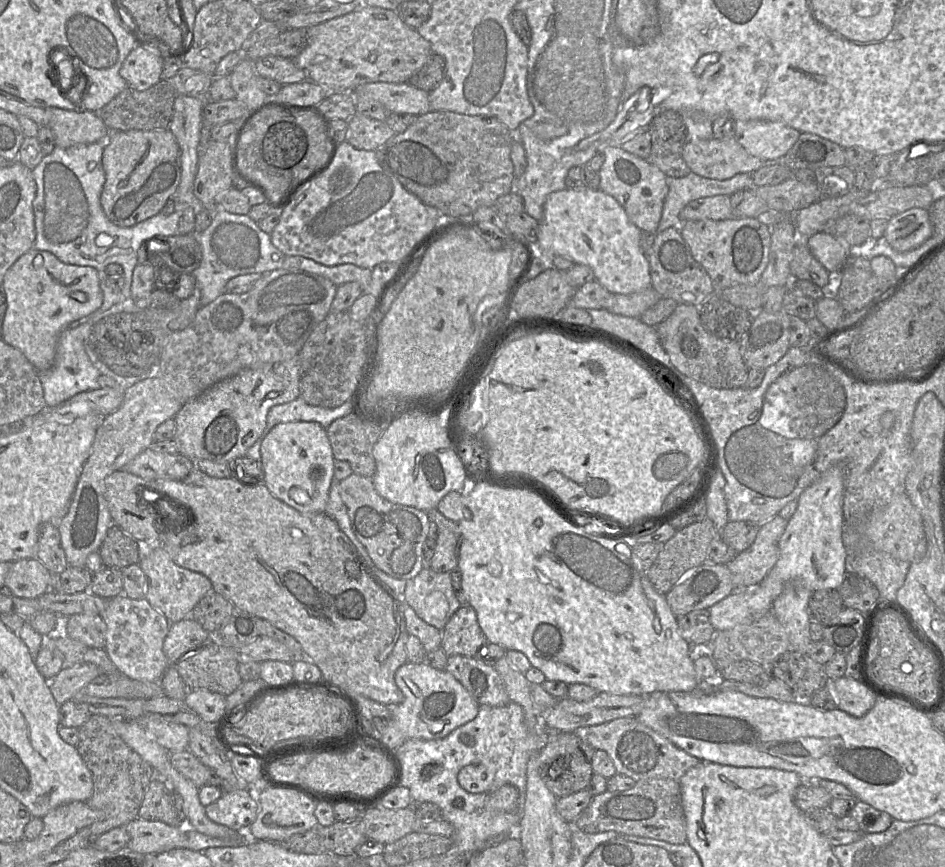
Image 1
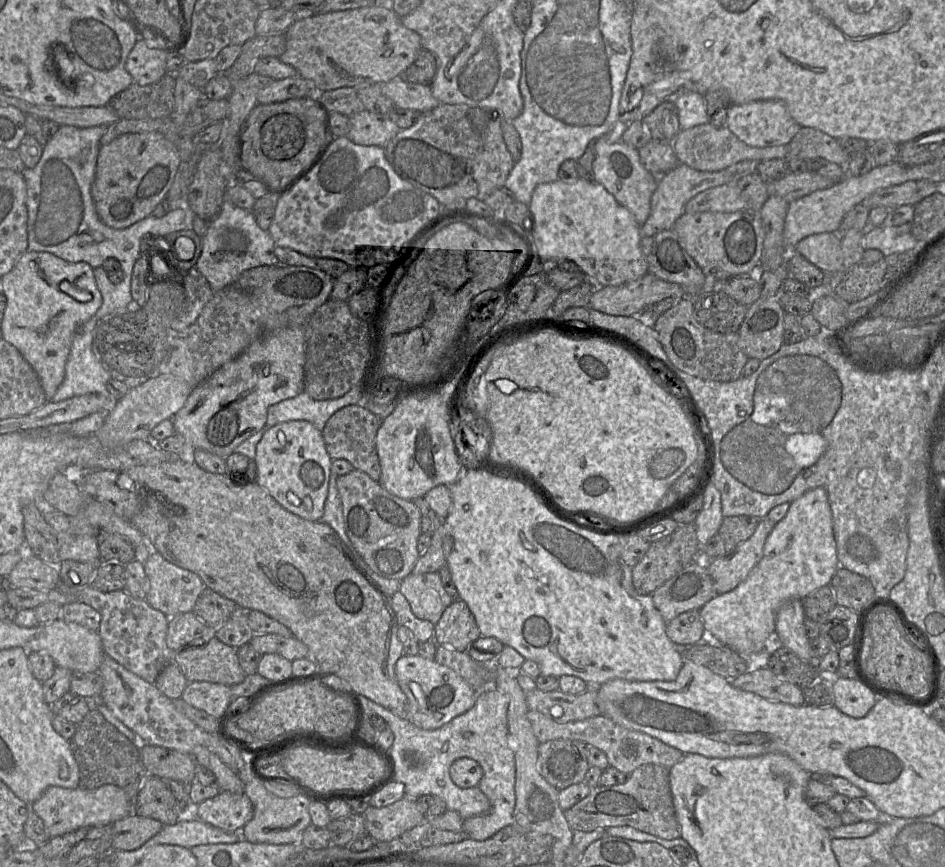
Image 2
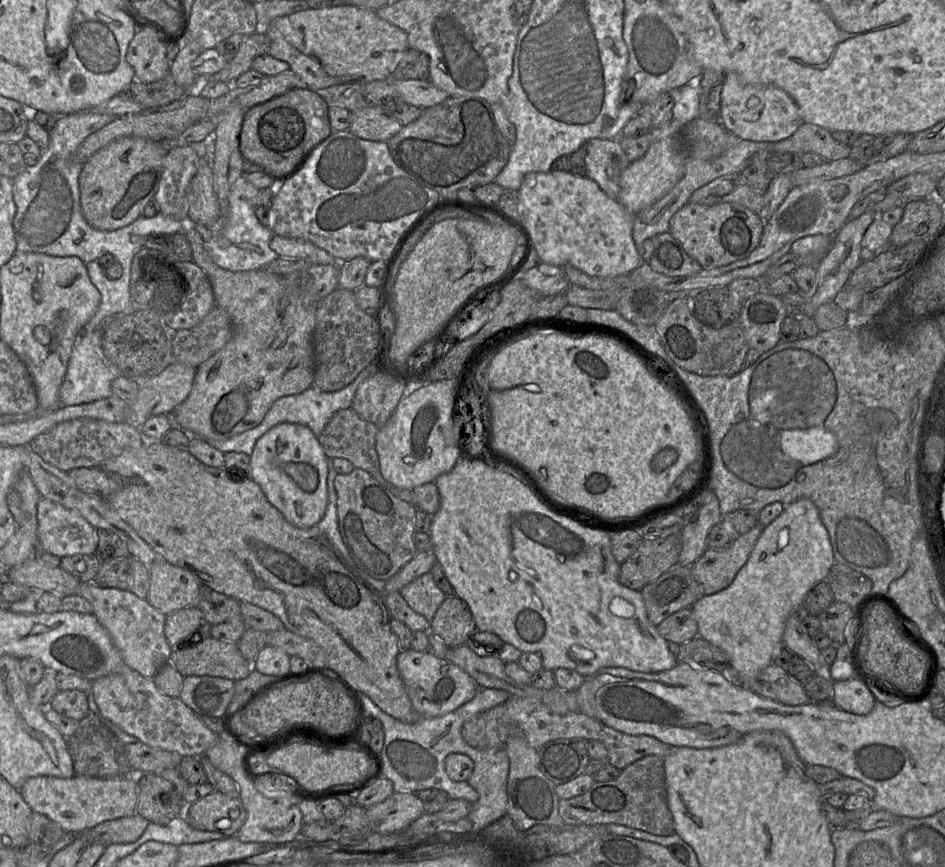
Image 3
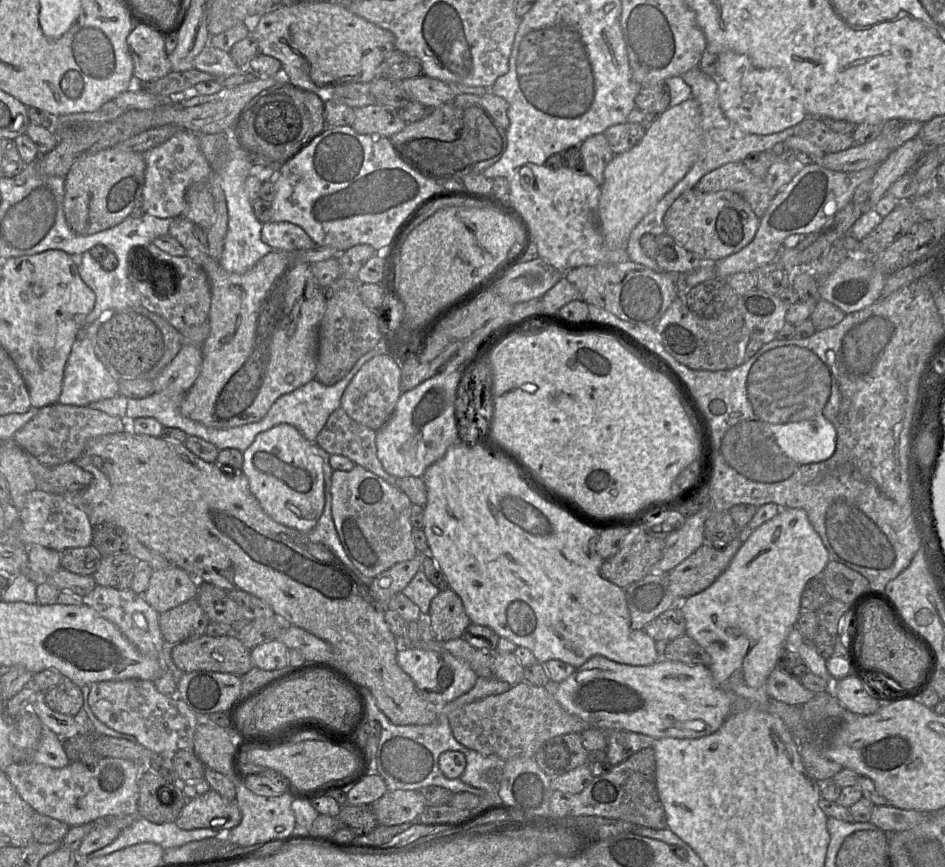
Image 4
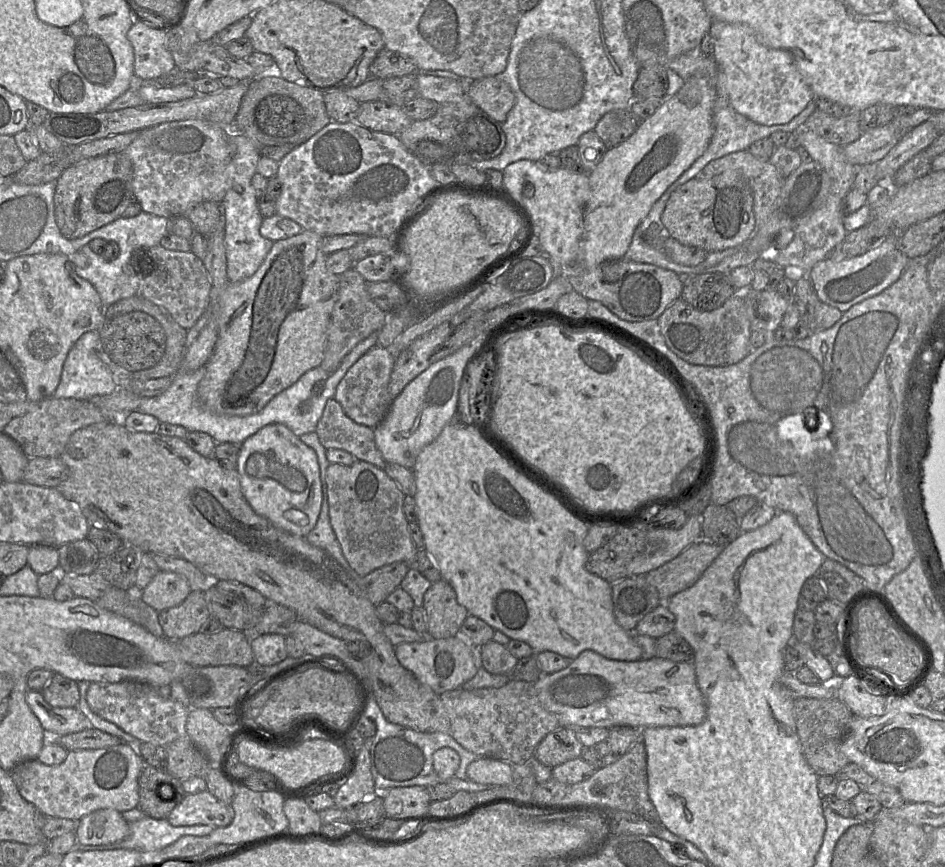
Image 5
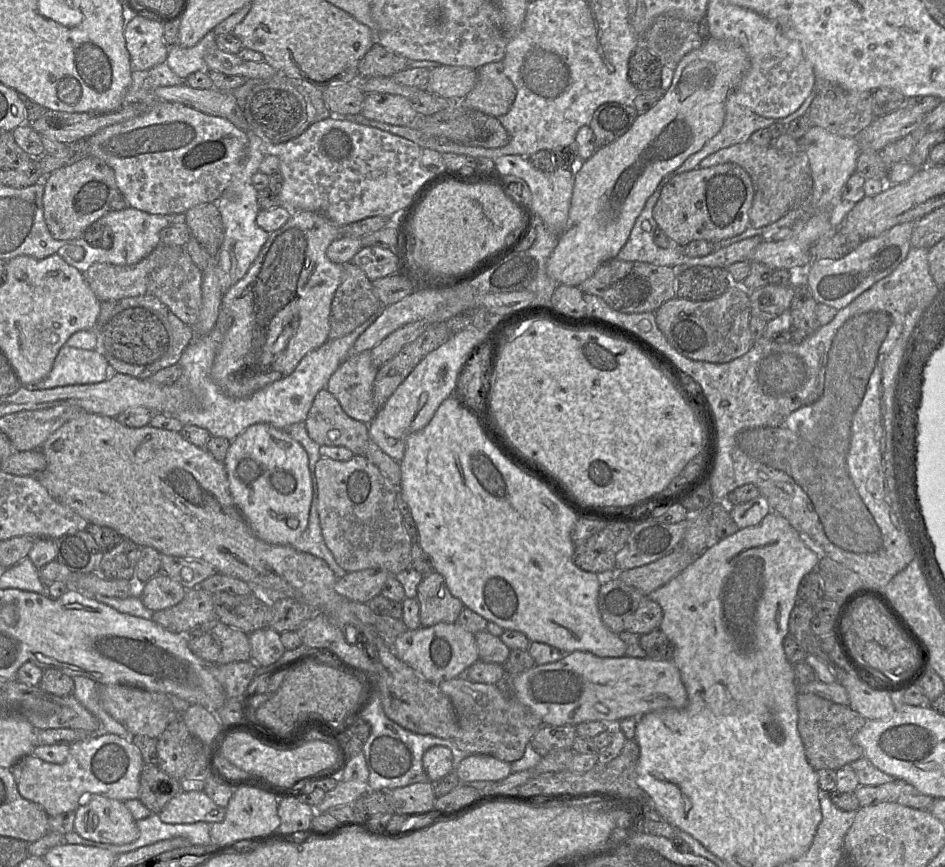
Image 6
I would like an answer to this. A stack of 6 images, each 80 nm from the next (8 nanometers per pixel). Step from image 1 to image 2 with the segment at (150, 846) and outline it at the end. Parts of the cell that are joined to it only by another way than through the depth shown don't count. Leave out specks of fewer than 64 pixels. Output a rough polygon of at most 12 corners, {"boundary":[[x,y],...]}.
{"boundary":[[131,814],[111,824],[113,850],[135,850],[163,828]]}

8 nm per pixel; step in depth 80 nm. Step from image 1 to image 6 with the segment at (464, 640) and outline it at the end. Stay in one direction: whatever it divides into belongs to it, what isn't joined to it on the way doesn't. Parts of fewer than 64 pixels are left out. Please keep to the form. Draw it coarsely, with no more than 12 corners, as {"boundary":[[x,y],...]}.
{"boundary":[[434,571],[417,586],[421,627],[456,622],[464,604]]}

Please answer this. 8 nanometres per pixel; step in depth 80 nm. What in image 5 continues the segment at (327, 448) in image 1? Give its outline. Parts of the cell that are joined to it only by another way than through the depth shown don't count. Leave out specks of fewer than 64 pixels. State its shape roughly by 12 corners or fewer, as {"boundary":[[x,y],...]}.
{"boundary":[[284,424],[239,446],[252,509],[305,537],[322,486],[317,455]]}

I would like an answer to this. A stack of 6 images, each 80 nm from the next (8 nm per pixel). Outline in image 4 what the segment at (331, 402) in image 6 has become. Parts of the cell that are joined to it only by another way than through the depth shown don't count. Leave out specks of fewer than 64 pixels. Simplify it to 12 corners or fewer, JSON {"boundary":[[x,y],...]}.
{"boundary":[[339,407],[316,444],[398,487],[378,459],[376,431]]}

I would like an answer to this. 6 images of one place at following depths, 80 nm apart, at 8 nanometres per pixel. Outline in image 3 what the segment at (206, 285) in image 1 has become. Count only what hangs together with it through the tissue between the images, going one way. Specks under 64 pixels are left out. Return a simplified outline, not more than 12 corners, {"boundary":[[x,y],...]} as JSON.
{"boundary":[[241,176],[228,194],[228,215],[205,242],[221,268],[265,268],[279,257],[274,234],[243,196]]}

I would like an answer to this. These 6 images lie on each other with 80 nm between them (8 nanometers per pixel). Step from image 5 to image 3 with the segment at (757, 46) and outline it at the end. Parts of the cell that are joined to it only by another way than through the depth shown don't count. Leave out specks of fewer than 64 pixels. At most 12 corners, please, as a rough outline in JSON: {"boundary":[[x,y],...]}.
{"boundary":[[724,74],[718,121],[749,141],[804,123],[783,89]]}

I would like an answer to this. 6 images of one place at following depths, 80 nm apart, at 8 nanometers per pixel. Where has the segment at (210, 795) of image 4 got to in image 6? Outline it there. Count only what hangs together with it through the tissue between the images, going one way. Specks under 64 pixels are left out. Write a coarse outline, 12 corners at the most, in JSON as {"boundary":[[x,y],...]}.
{"boundary":[[181,791],[158,816],[167,824],[221,822],[204,791]]}

